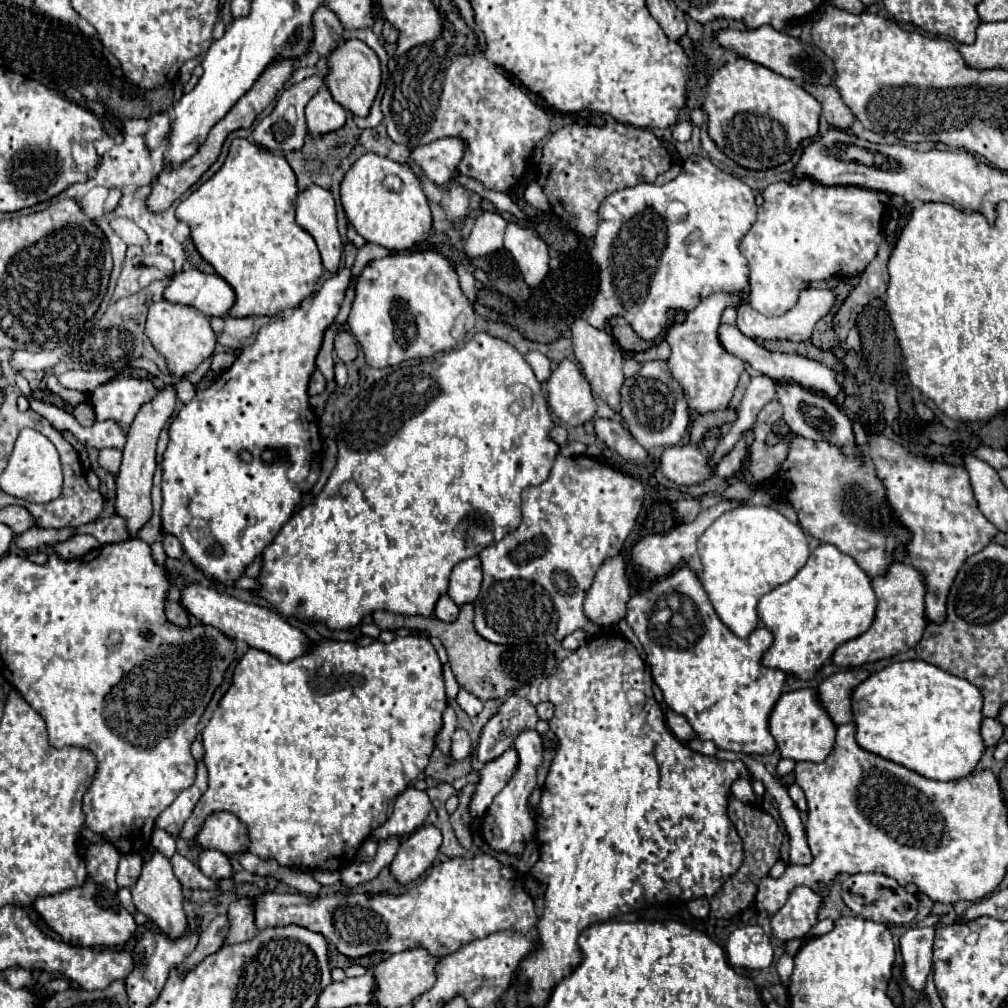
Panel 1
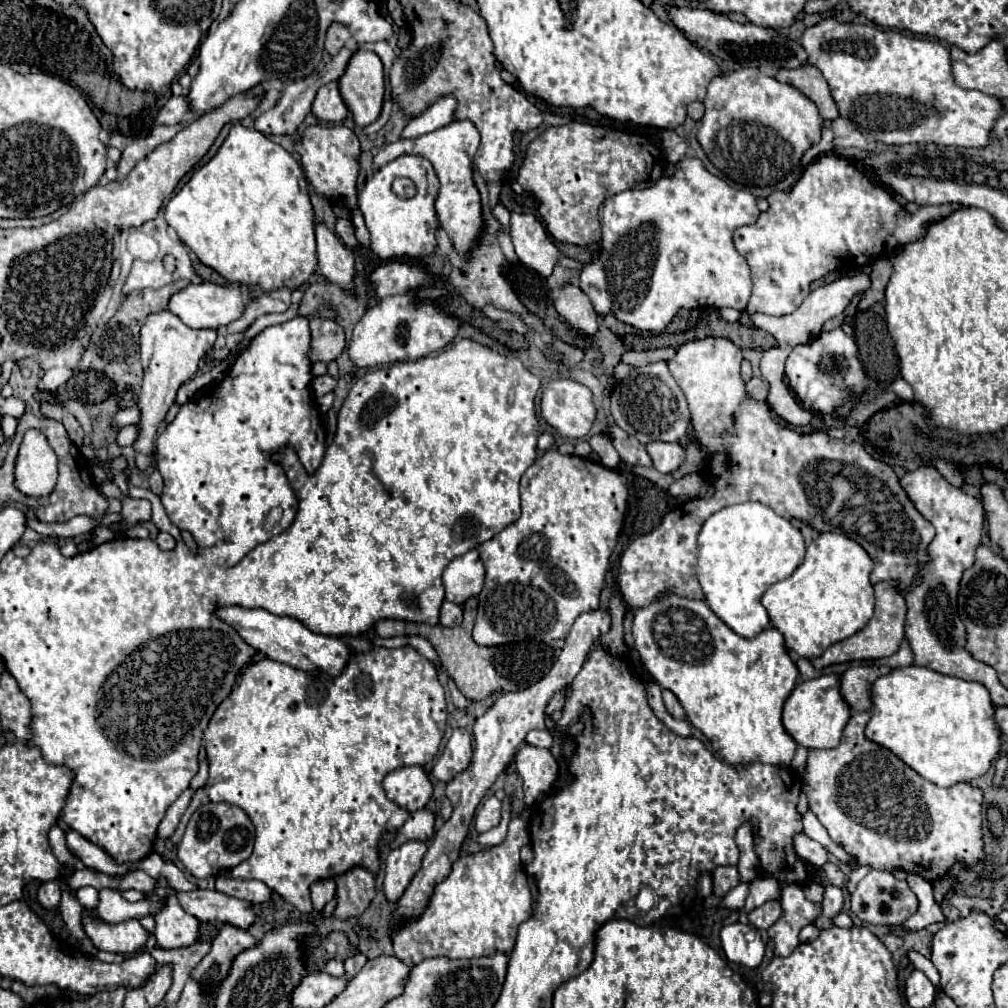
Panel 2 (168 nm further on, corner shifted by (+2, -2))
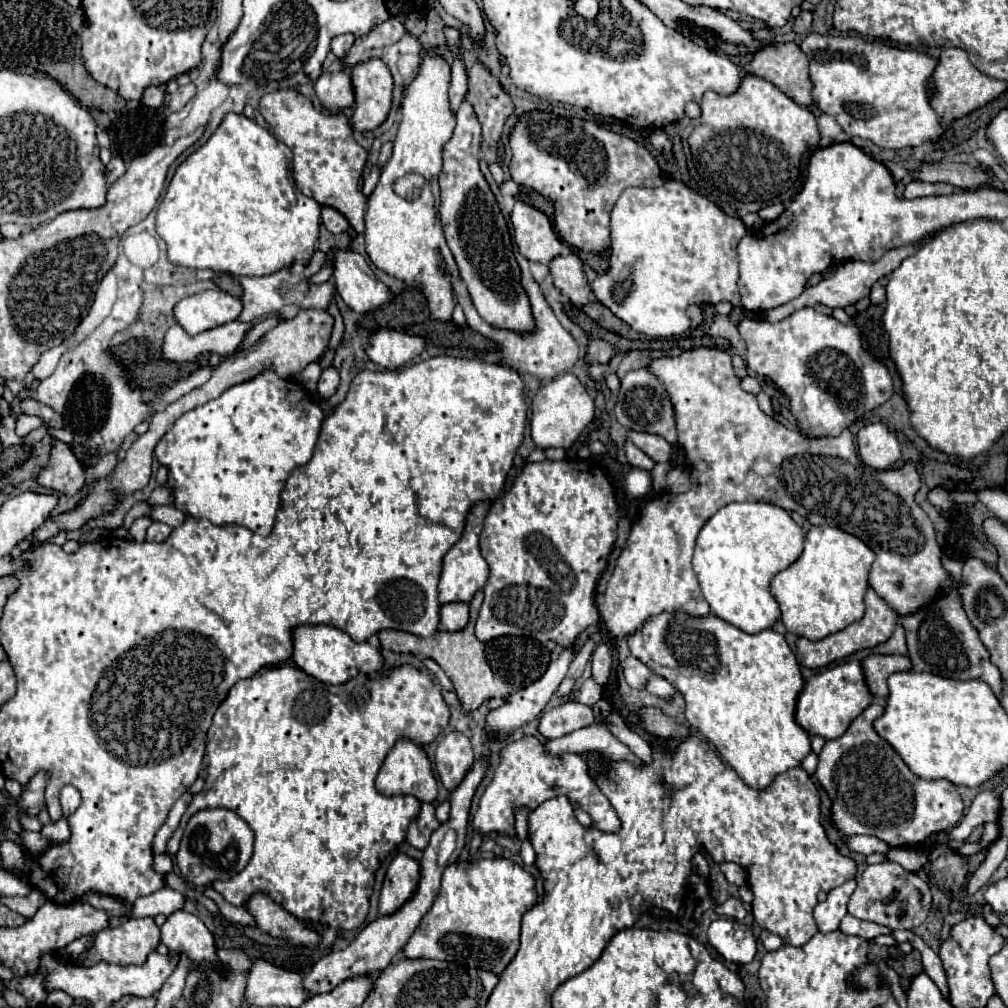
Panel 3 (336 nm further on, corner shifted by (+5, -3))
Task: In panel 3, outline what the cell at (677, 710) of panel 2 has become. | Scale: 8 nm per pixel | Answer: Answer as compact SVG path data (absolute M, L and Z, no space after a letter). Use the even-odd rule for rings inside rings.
M652 676L650 682L646 684L646 690L648 690L650 694L666 700L666 702L672 702L672 700L674 700L674 694L676 694L674 686L672 686L668 680L660 678L660 676Z

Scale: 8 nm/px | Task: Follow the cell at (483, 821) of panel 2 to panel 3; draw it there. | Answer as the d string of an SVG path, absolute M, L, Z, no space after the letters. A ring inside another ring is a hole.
M524 738L520 742L508 742L500 752L500 766L494 770L494 780L480 798L480 806L472 818L474 830L514 834L514 808L528 806L530 810L538 808L544 800L566 794L570 800L578 802L584 812L592 816L592 822L602 832L618 832L620 820L608 802L608 798L598 790L592 776L588 774L586 760L580 754L548 756L544 754L544 744L540 740Z

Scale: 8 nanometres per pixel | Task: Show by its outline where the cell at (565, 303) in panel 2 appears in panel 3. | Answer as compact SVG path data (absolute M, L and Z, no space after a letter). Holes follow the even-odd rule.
M572 252L568 256L558 256L550 262L550 272L554 280L554 288L568 296L574 308L584 308L584 304L592 302L592 288L584 276L582 260Z

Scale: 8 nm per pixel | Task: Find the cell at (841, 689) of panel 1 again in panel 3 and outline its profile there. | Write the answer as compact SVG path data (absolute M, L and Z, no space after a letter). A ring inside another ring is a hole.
M870 654L862 662L866 686L870 688L870 694L874 698L886 698L888 696L888 686L886 680L894 672L904 672L910 670L912 664L908 656L880 656L880 654Z

